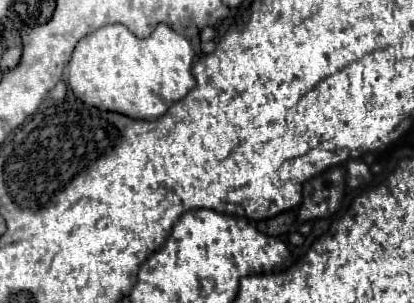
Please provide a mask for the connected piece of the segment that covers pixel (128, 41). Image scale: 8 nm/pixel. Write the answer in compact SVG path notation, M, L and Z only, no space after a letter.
M111 24L89 34L75 46L73 58L67 64L67 80L73 94L89 106L127 114L129 118L159 118L195 86L195 78L191 74L193 56L195 52L191 44L165 24L159 24L151 36L143 40L133 36L123 24Z

